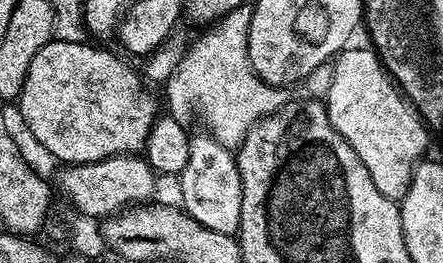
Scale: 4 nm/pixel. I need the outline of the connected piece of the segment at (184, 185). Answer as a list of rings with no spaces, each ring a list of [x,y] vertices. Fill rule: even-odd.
[[[210,134],[192,135],[189,162],[185,162],[185,170],[179,173],[177,183],[179,183],[179,196],[183,199],[182,211],[192,216],[202,228],[217,230],[217,234],[229,234],[230,236],[238,233],[241,222],[241,178],[231,150],[223,146],[221,142],[217,142]]]

